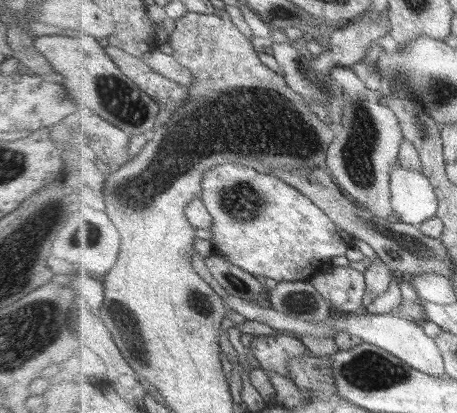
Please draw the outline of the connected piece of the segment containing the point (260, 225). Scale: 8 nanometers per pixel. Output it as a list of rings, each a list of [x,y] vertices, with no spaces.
[[[237,162],[217,165],[205,174],[202,201],[213,216],[209,228],[213,254],[225,257],[227,261],[259,277],[270,277],[276,282],[308,281],[320,270],[329,267],[333,257],[347,255],[354,247],[354,238],[342,230],[330,217],[296,187],[291,187],[275,175],[261,173],[255,167]]]

